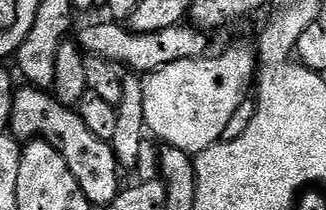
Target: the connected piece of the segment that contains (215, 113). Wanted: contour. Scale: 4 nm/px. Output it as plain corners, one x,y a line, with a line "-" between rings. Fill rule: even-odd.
227,48
220,56
204,55
197,60
182,60
169,66
161,66
156,72
142,77
145,90
145,122
148,133
169,148
176,148
188,154
198,154
220,143
225,134
225,126
233,119
237,106
248,99
253,81
257,76
257,56
247,48

